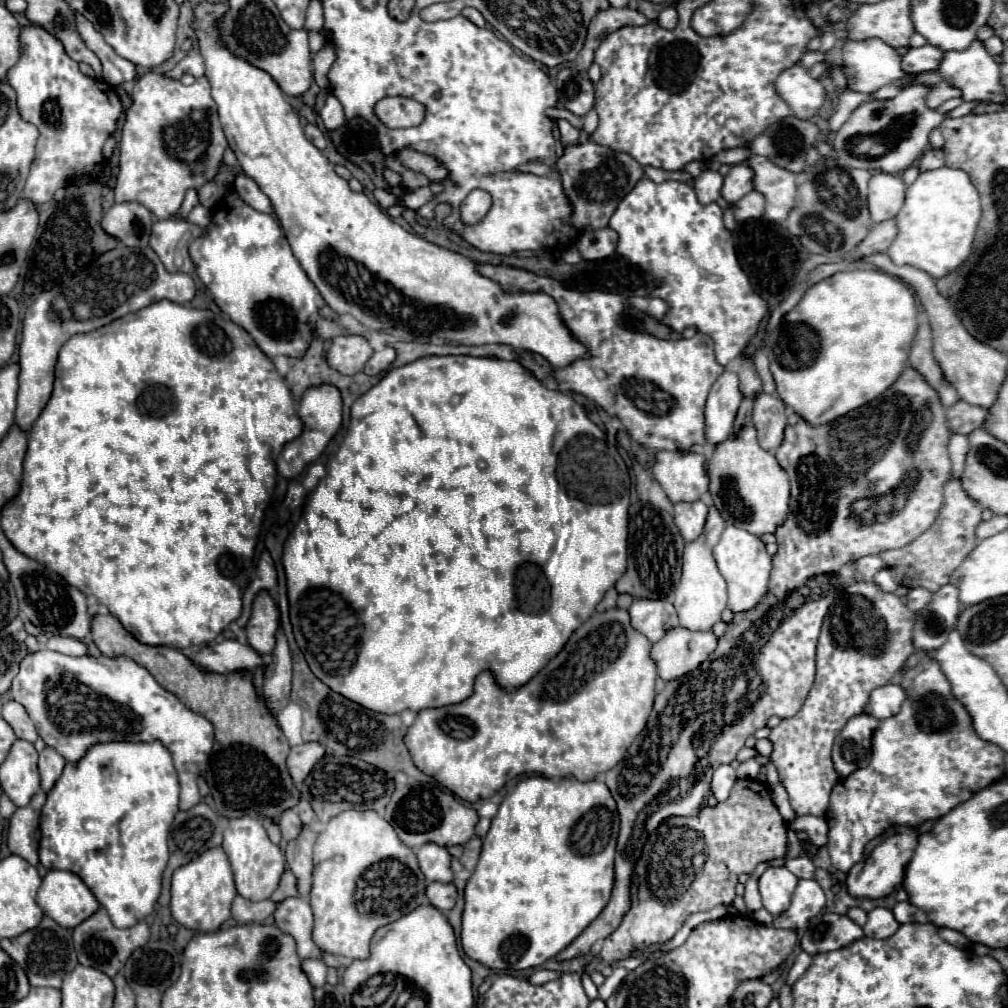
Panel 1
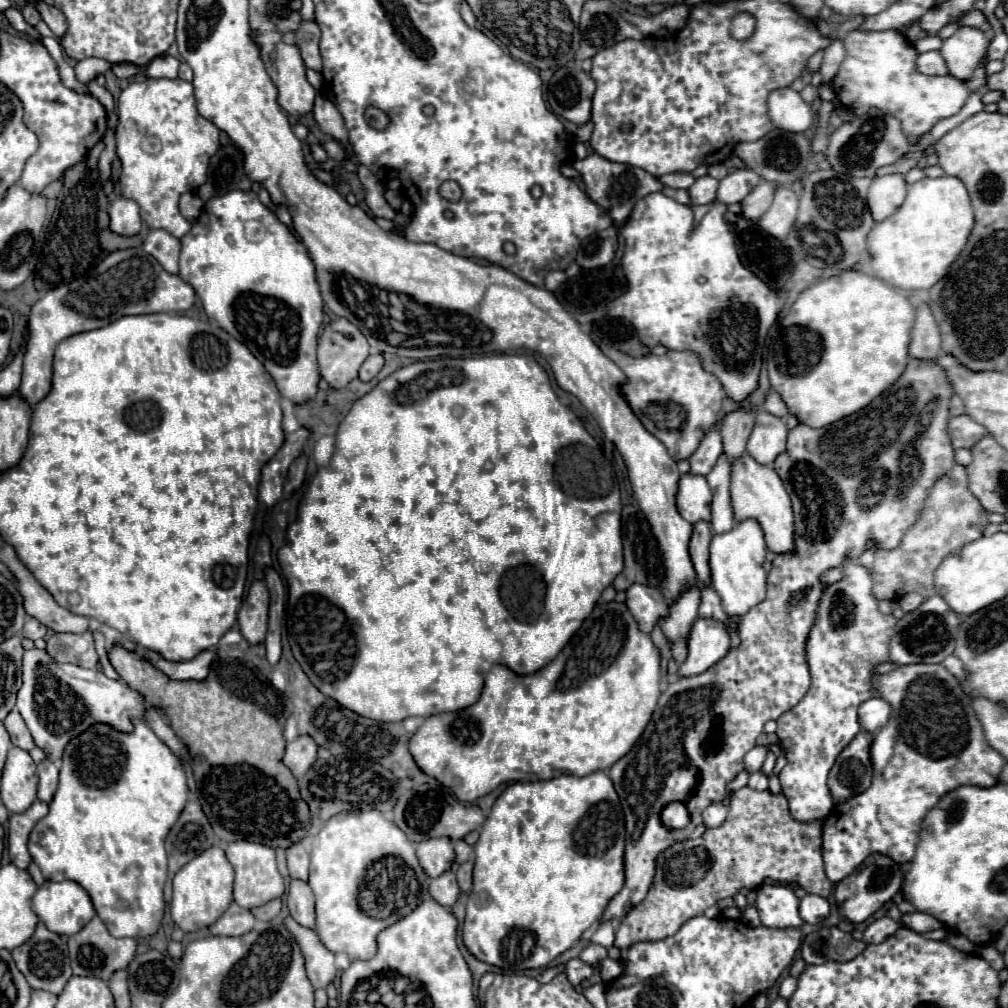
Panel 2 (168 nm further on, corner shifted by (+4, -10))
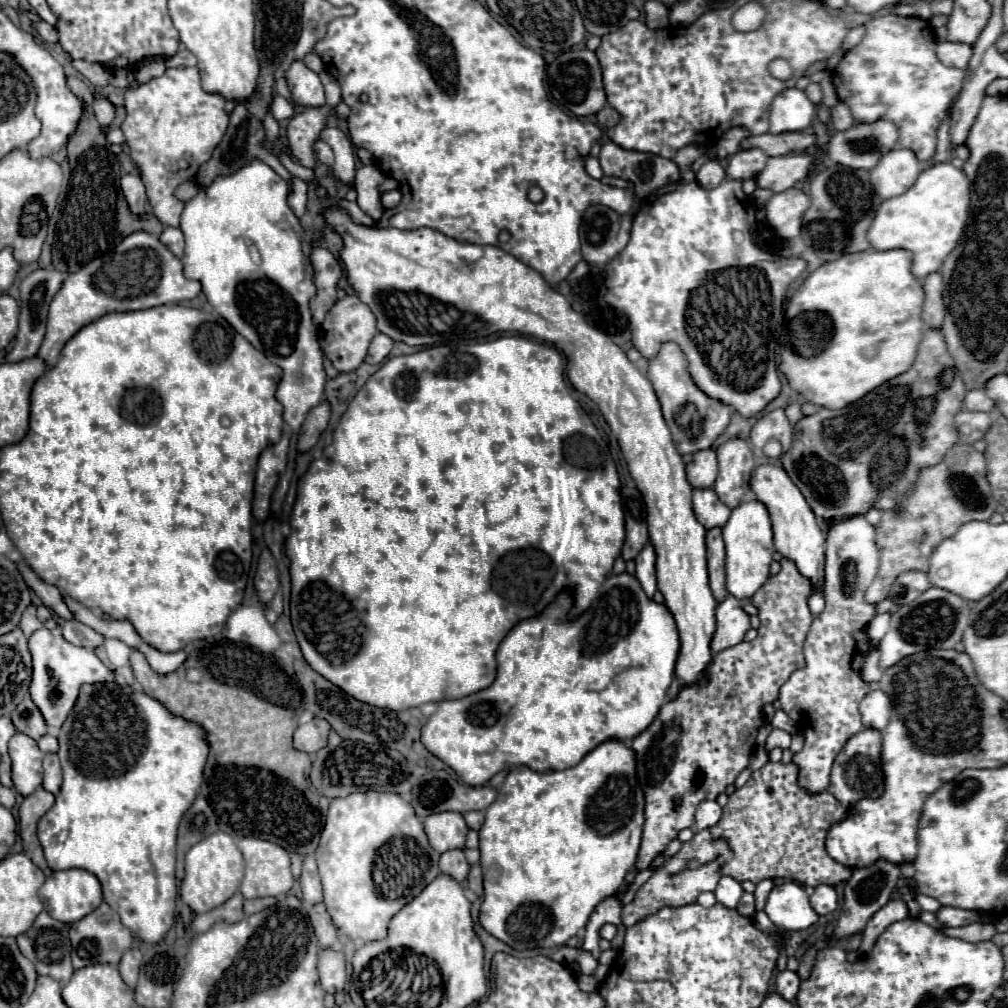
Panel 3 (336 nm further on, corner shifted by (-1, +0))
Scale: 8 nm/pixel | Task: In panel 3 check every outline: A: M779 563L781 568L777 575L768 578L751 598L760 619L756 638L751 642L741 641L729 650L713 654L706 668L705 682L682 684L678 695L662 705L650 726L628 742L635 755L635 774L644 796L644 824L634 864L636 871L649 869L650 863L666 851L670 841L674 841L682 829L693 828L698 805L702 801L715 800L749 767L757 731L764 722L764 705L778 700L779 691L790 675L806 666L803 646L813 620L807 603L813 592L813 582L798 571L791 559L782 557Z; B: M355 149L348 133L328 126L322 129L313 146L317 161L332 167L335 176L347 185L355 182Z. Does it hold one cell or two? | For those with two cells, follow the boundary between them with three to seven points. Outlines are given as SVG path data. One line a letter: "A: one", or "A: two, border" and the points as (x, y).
A: one
B: two, border (319, 140), (323, 140), (330, 147), (334, 157), (332, 166)

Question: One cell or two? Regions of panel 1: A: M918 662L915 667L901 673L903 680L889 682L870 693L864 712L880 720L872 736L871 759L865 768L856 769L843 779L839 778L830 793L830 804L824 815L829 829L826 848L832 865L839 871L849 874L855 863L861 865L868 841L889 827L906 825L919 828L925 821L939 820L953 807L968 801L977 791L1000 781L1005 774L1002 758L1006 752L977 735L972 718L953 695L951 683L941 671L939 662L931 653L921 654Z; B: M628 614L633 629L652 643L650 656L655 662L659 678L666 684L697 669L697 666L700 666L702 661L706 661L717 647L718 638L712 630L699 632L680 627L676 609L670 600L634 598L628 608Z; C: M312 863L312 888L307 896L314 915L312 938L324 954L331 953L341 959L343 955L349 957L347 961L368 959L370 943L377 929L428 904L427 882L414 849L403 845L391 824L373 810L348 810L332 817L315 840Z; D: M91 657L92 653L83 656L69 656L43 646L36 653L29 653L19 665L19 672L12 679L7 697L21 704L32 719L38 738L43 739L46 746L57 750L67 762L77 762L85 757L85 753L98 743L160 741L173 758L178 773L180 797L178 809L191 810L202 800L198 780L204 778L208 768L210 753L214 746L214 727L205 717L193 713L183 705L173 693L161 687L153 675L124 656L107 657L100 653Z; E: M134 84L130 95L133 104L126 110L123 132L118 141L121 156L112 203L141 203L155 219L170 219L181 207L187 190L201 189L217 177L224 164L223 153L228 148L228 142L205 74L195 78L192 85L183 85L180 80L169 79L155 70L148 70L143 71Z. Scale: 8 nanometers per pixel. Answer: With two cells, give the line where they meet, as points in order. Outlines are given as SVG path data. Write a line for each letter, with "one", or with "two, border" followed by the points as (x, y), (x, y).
A: two, border (898, 681), (905, 693), (900, 709), (891, 716), (880, 720)
B: two, border (678, 626), (670, 628), (652, 644)
C: one
D: one
E: one

